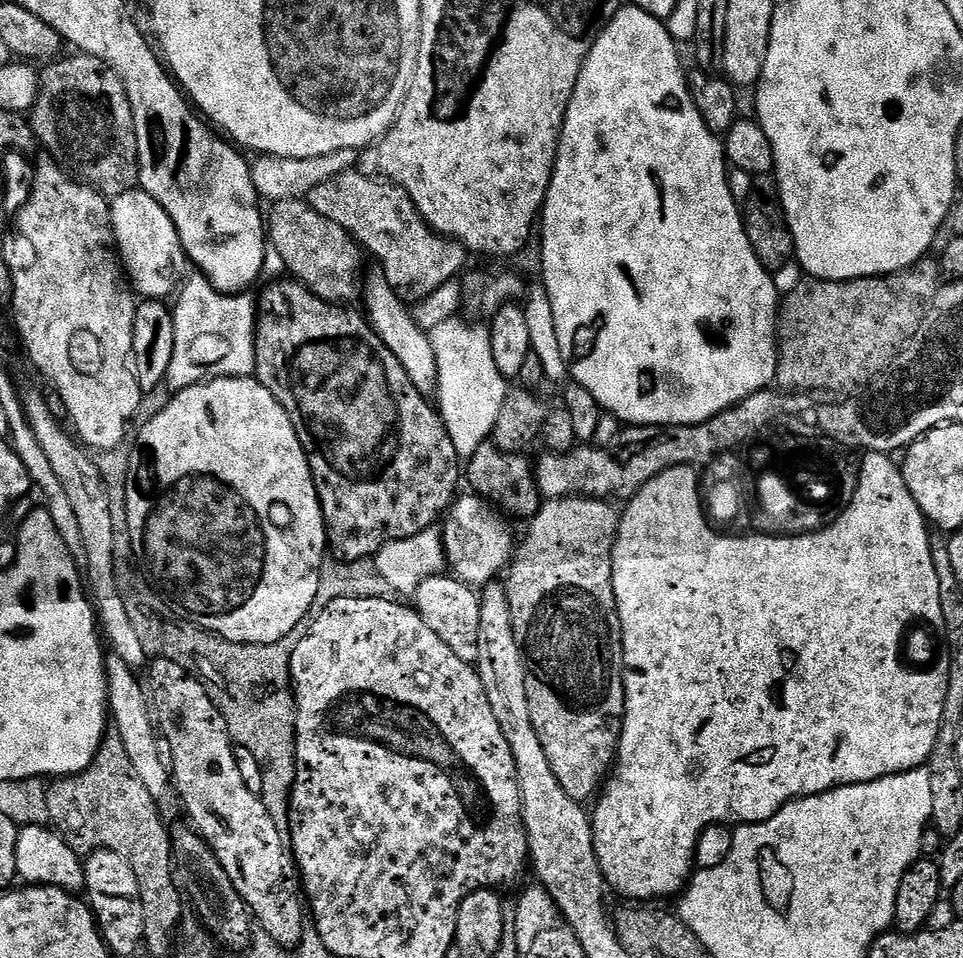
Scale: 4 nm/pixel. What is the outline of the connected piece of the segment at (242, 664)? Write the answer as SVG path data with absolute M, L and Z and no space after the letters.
M127 597L122 604L125 623L128 630L136 634L136 638L144 650L150 650L157 657L173 662L181 661L182 654L192 652L192 660L201 670L199 677L209 685L224 688L229 696L224 696L215 703L227 728L229 740L237 747L243 747L256 757L260 768L260 782L258 785L258 802L271 821L281 819L282 812L287 811L291 803L293 783L296 781L296 703L295 693L291 685L291 656L296 649L296 640L286 638L276 644L234 644L224 641L220 637L213 637L211 633L197 628L188 622L180 624L172 622L168 626L169 632L162 626L161 616L152 608L151 604L140 599Z

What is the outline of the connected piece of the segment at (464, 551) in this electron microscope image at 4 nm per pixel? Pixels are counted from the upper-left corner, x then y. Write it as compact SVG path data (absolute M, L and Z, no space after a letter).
M461 495L451 507L450 532L455 540L460 542L468 537L468 548L450 548L446 558L455 574L466 584L483 587L491 583L500 569L511 563L514 556L515 543L512 544L512 534L509 526L494 510L493 512L476 496Z

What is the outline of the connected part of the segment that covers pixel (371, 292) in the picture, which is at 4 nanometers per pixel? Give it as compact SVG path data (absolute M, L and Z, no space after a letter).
M387 275L372 276L369 280L367 277L363 281L362 301L364 300L365 306L368 307L368 320L372 323L373 330L380 335L383 347L392 352L402 366L416 372L419 385L425 394L428 394L433 391L437 376L429 335L411 315L404 316L404 306L400 299L402 299L401 293L392 287Z

